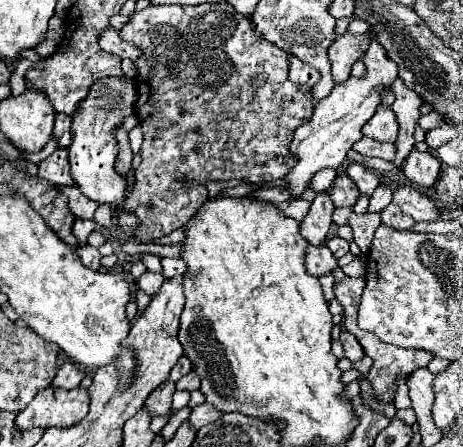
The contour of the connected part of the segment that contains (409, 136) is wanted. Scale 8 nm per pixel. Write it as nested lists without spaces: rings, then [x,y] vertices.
[[[395,80],[391,90],[395,94],[395,102],[393,102],[391,110],[397,114],[397,120],[399,120],[399,138],[395,140],[397,154],[395,154],[393,164],[401,168],[403,160],[405,160],[405,154],[409,154],[409,148],[415,146],[413,130],[415,130],[417,120],[419,120],[421,98],[413,90],[405,88],[403,80]]]

